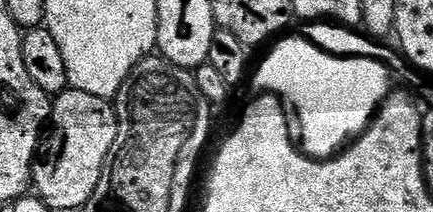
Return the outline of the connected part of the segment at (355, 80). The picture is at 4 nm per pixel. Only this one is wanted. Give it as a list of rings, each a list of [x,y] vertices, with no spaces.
[[[283,37],[277,42],[275,49],[264,59],[255,81],[263,87],[261,89],[266,89],[280,99],[291,138],[298,143],[303,154],[312,159],[332,158],[351,139],[354,130],[365,123],[369,111],[378,112],[390,92],[391,73],[383,73],[381,67],[367,61],[329,59],[301,41],[289,41]]]

